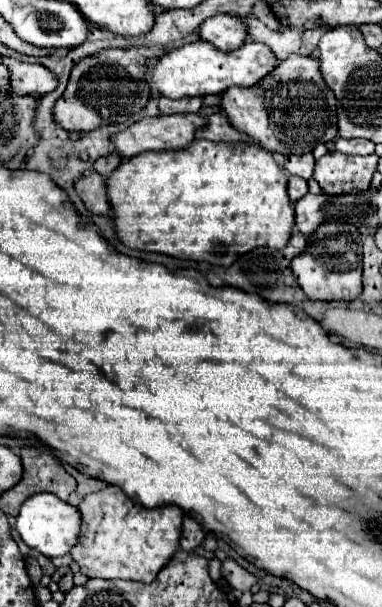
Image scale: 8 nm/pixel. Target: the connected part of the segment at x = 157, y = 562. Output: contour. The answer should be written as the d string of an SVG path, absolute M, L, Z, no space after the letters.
M108 485L102 491L86 495L78 505L78 511L82 531L76 545L70 549L70 555L88 577L152 583L180 547L184 513L176 505L148 509L130 499L120 487Z

